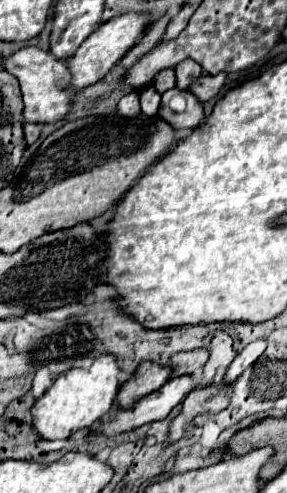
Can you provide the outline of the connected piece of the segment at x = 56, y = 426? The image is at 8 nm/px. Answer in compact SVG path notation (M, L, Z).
M101 355L87 369L69 369L61 373L55 383L47 389L47 393L33 405L33 425L43 439L67 439L71 433L91 427L105 415L119 391L119 363L115 355Z

